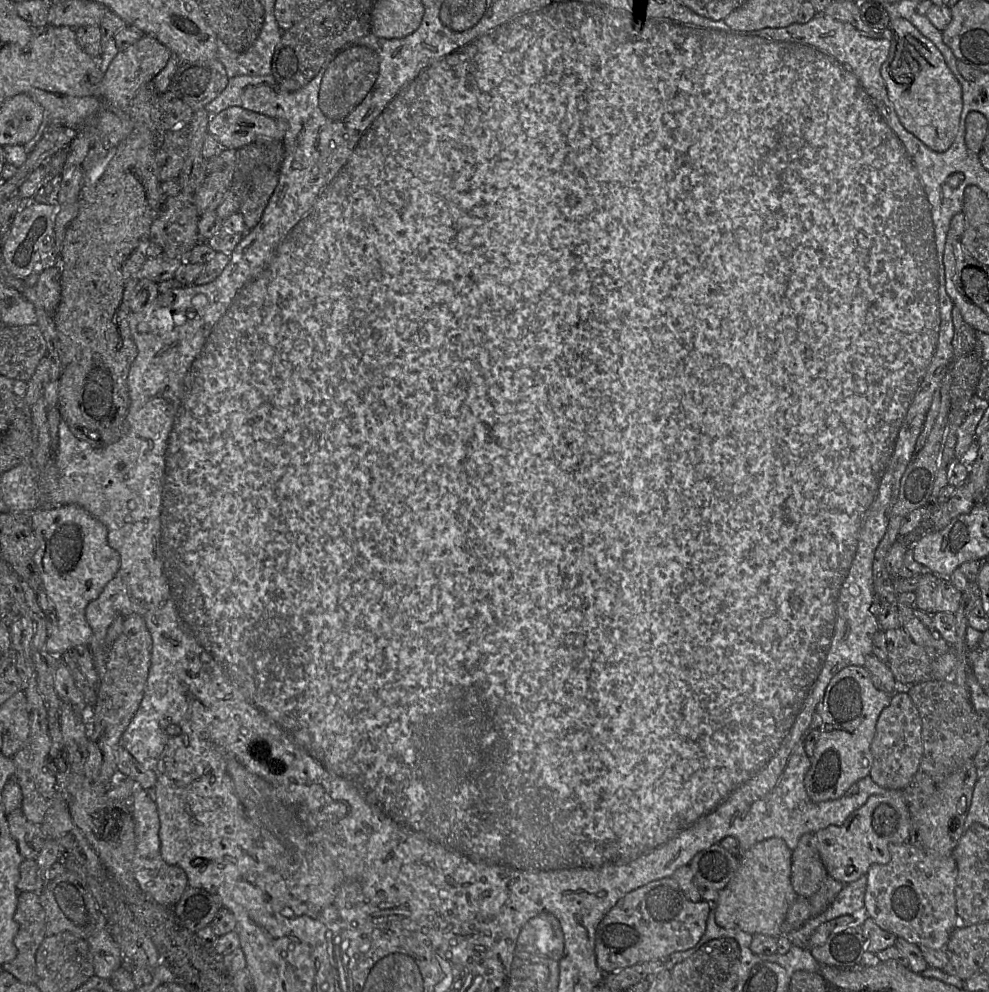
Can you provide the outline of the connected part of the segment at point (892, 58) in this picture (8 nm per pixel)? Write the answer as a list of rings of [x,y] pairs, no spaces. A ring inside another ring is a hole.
[[[891,18],[889,28],[893,32],[890,50],[881,66],[881,76],[886,84],[888,98],[906,131],[914,135],[934,152],[945,152],[953,144],[962,111],[962,88],[951,72],[944,57],[929,39],[904,18]]]

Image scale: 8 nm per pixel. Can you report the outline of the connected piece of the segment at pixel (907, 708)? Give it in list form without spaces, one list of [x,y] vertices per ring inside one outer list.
[[[899,688],[890,704],[880,713],[872,741],[873,765],[870,776],[879,786],[889,790],[903,790],[919,770],[923,755],[922,723],[907,688]]]

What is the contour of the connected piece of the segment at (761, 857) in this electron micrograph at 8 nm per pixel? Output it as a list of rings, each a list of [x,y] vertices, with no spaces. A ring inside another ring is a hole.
[[[778,837],[758,842],[742,852],[735,875],[713,904],[716,923],[720,927],[740,929],[752,935],[760,933],[778,938],[786,913],[798,897],[791,884],[792,852]]]

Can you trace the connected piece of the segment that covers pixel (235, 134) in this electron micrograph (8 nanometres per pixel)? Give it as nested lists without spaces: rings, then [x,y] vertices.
[[[231,106],[210,118],[208,132],[222,148],[239,149],[254,142],[282,141],[287,121]]]

